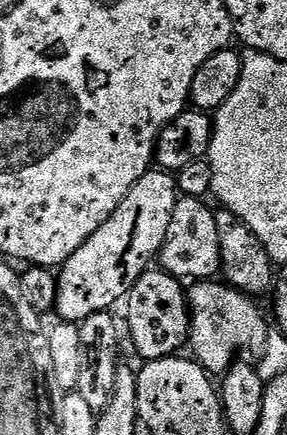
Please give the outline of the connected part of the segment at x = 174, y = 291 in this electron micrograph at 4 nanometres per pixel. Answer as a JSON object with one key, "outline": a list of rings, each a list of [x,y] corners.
{"outline":[[[149,268],[133,284],[127,293],[127,330],[129,340],[135,346],[144,363],[162,358],[174,358],[188,345],[191,333],[191,312],[187,305],[187,290],[180,279],[162,268]]]}

